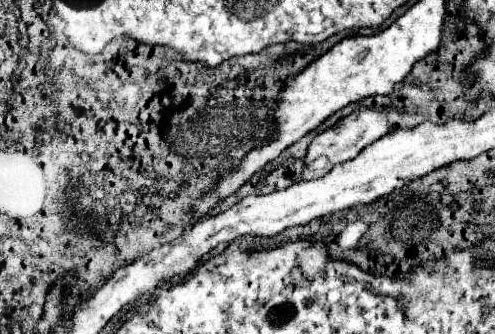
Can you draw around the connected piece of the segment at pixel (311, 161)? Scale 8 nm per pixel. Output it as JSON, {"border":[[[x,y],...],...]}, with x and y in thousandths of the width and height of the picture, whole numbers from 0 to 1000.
{"border":[[[756,317],[715,329],[707,347],[691,353],[671,383],[655,389],[651,401],[642,401],[630,419],[630,431],[622,437],[618,509],[610,515],[610,539],[630,539],[630,533],[646,533],[646,527],[663,521],[679,491],[691,491],[691,485],[719,473],[739,437],[747,437],[752,425],[760,425],[764,413],[772,413],[776,401],[788,401],[788,395],[792,395],[792,371],[784,365],[780,329],[756,323]]]}

